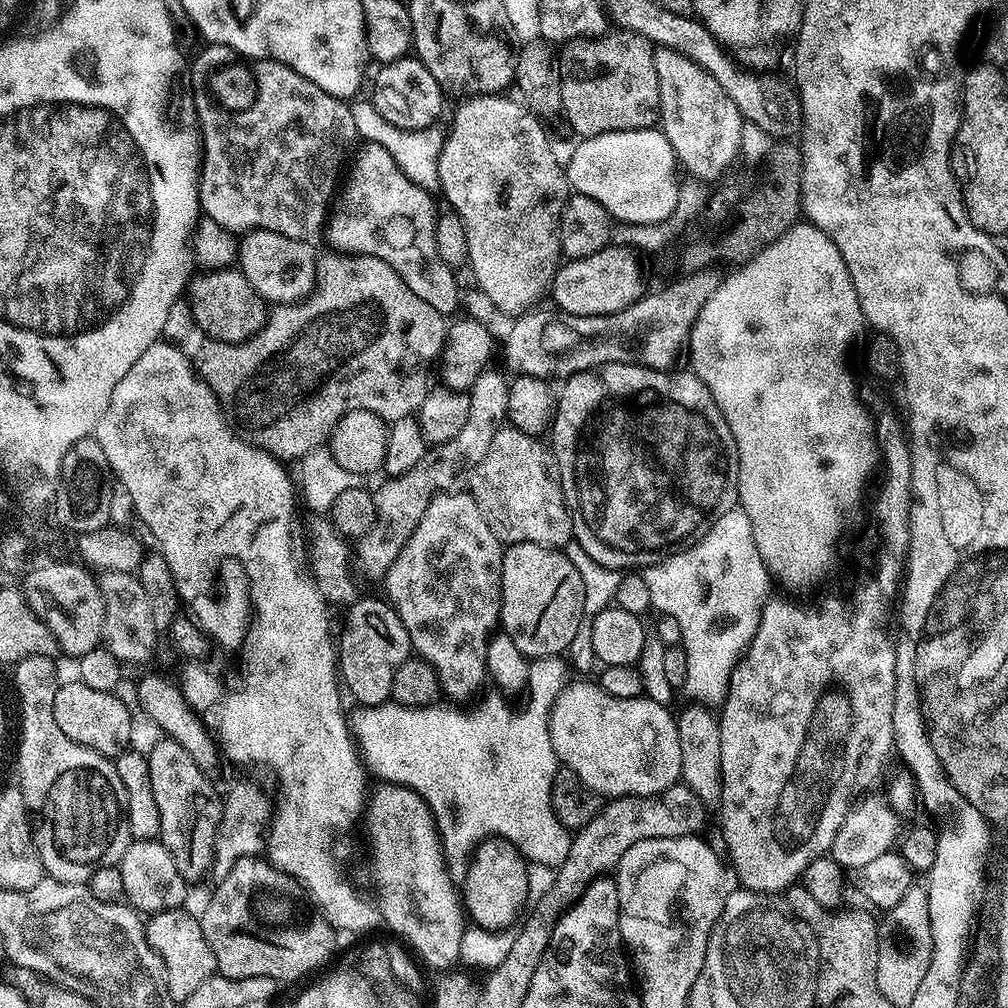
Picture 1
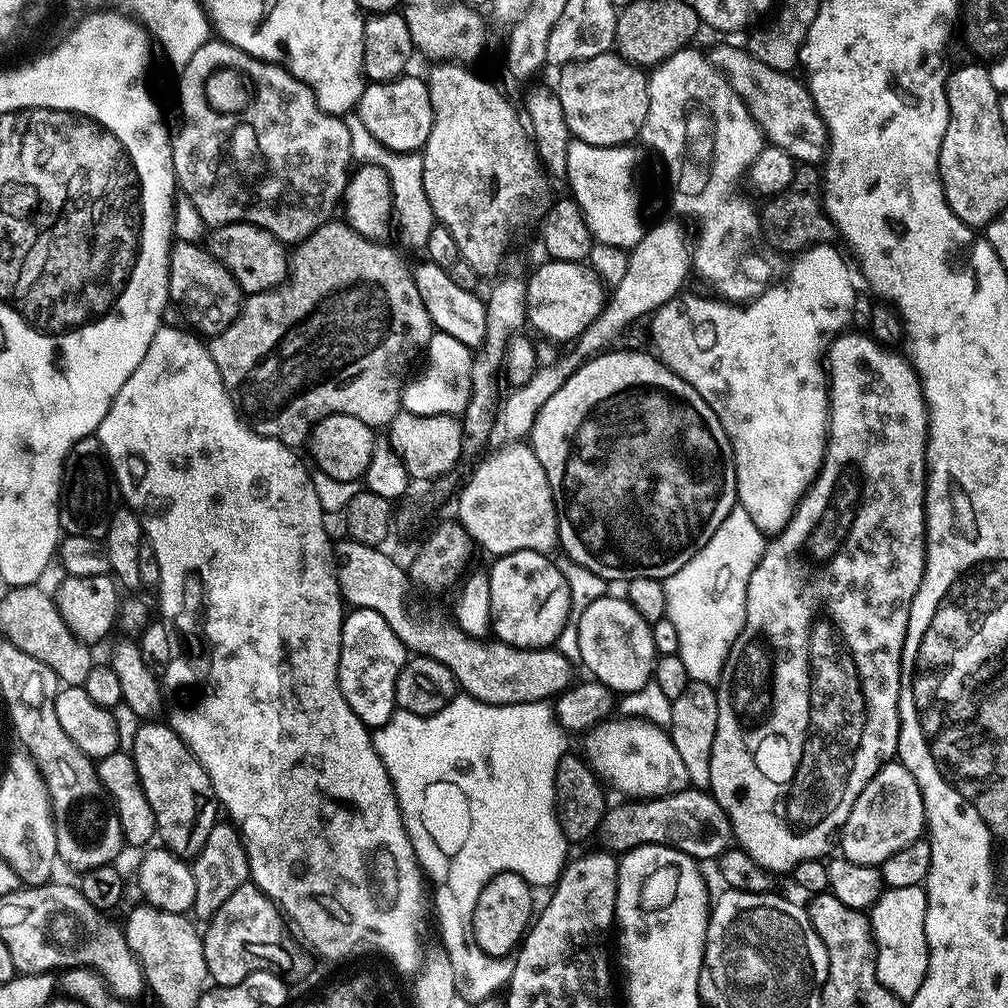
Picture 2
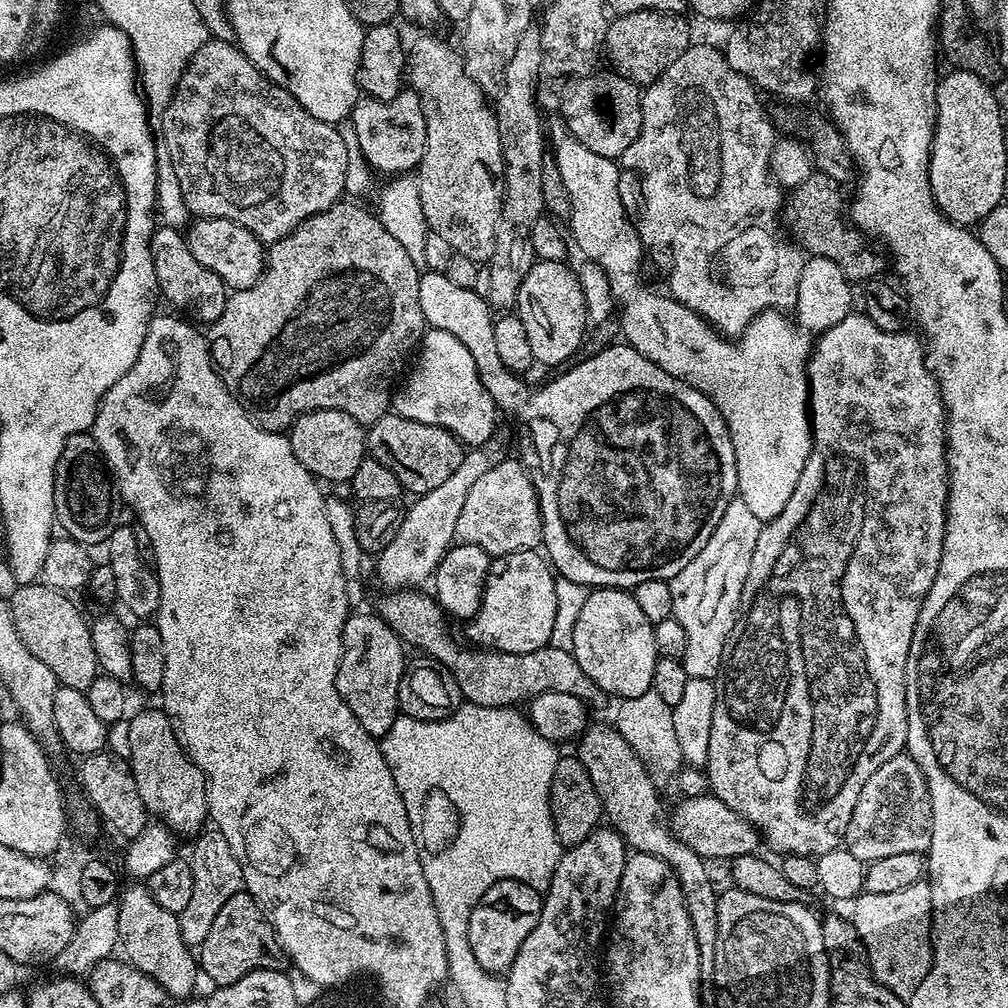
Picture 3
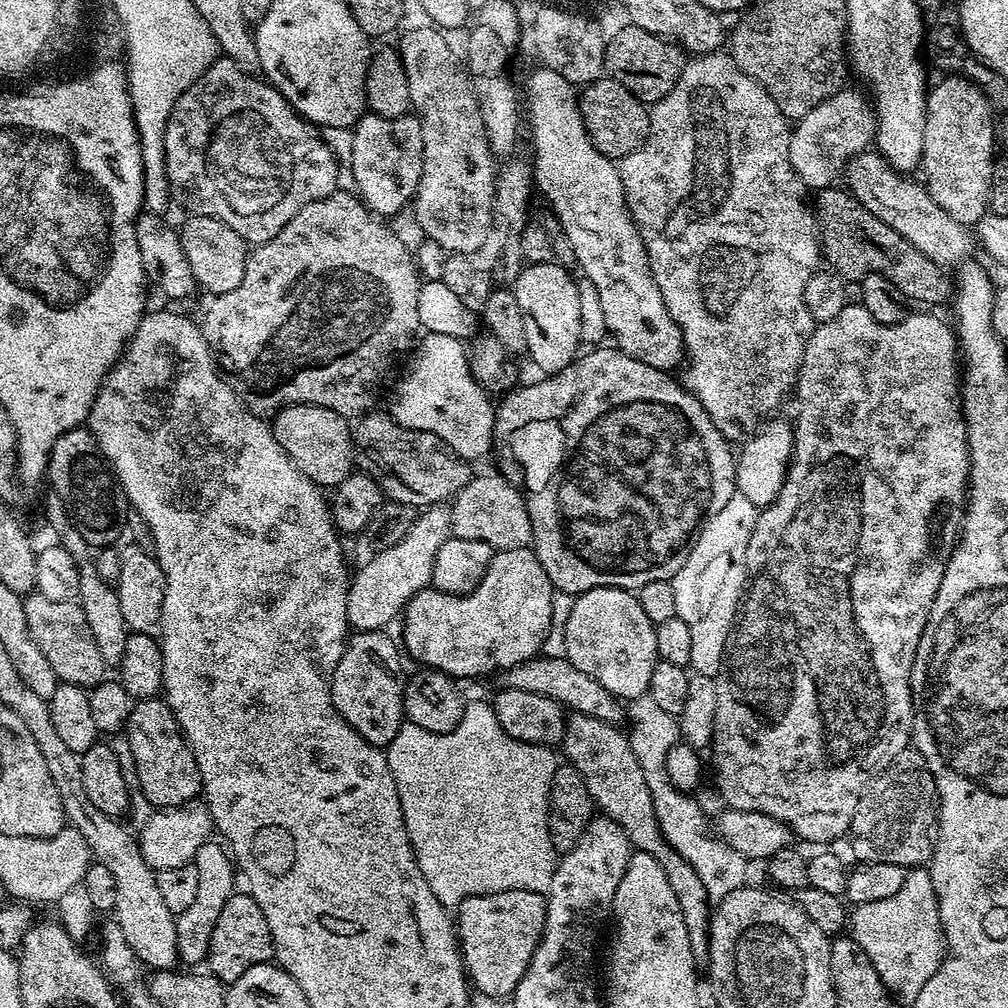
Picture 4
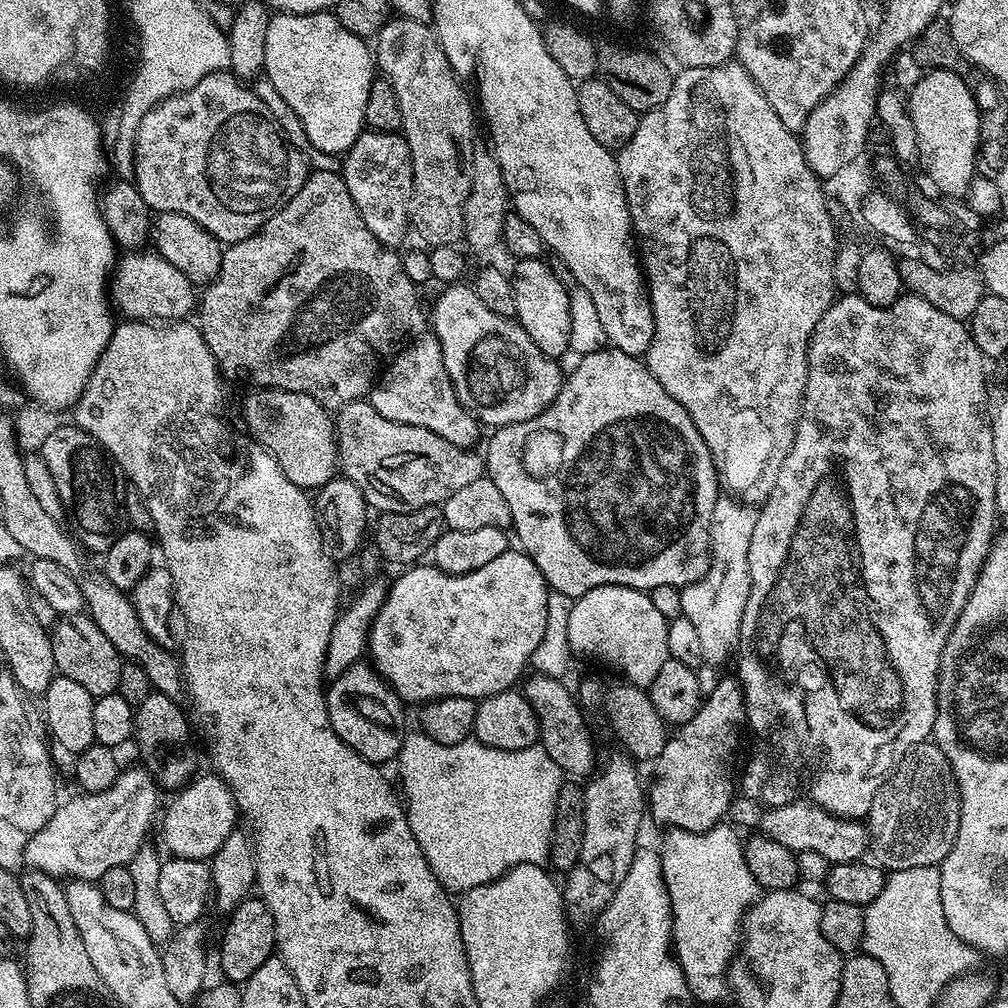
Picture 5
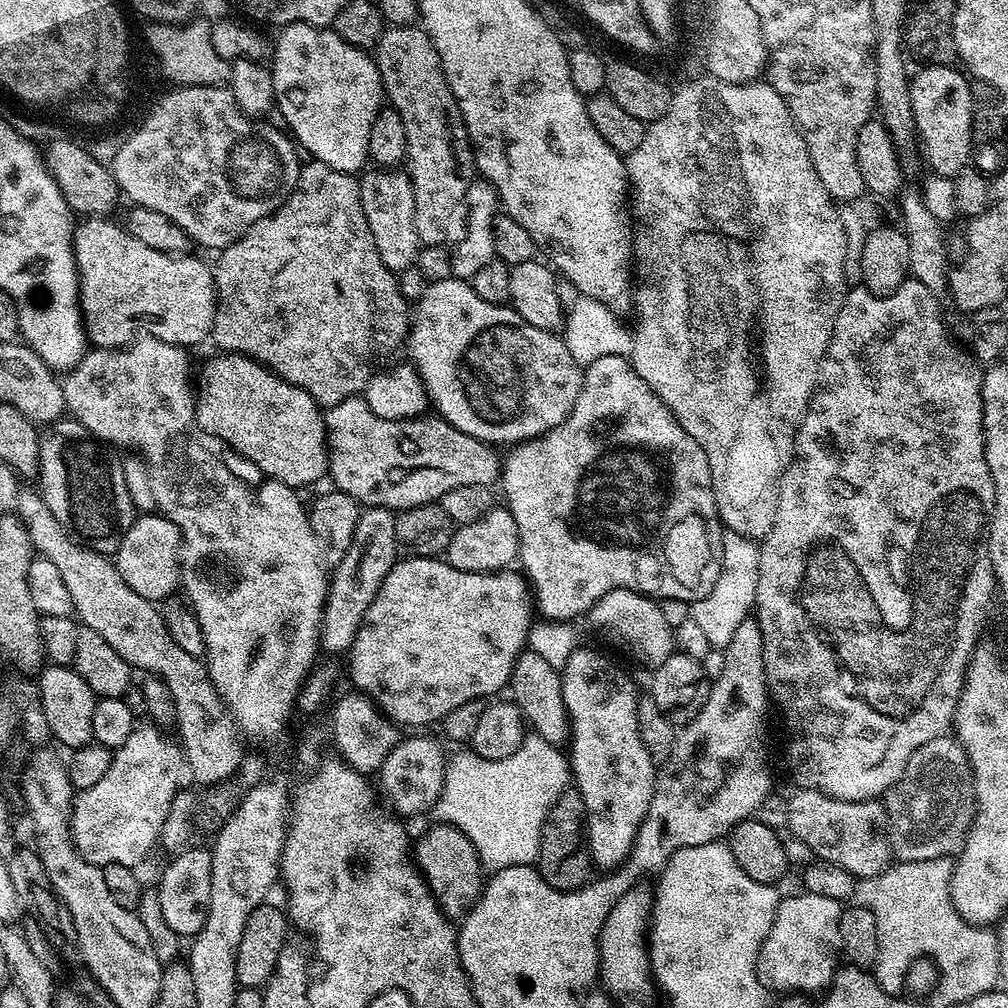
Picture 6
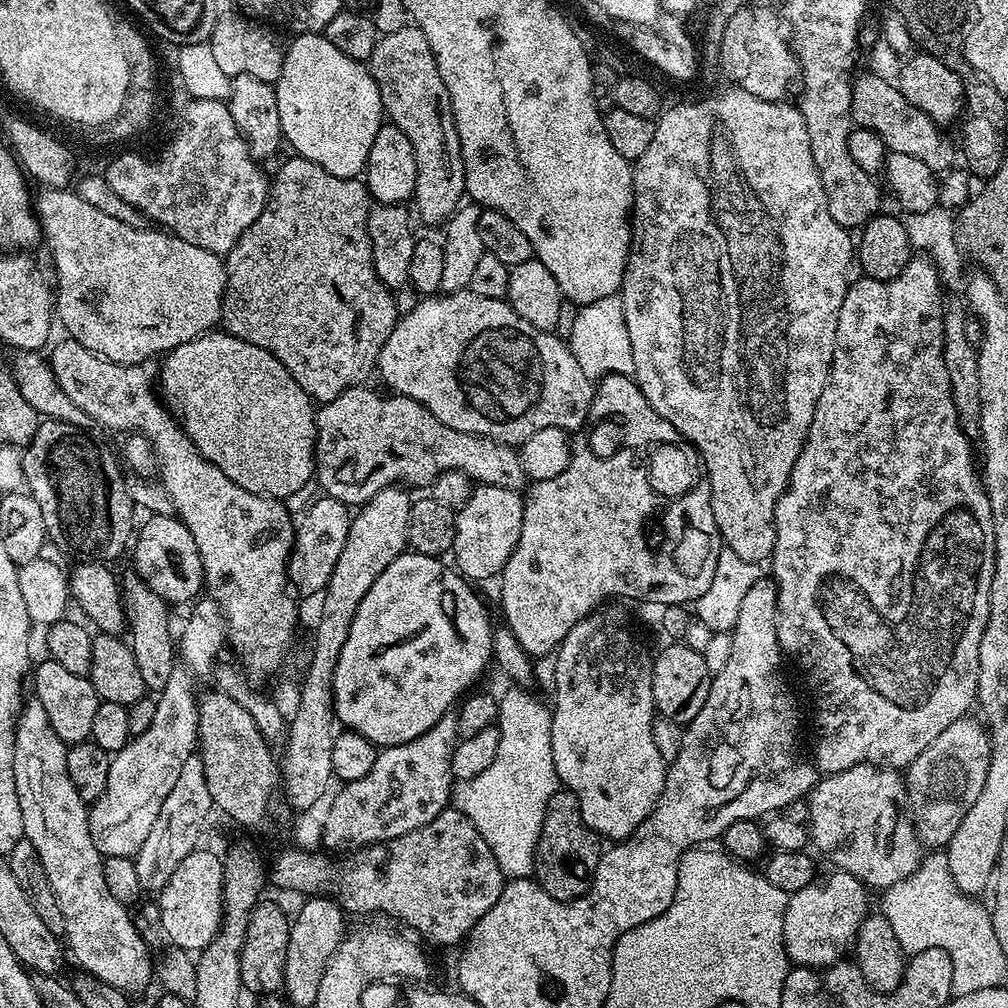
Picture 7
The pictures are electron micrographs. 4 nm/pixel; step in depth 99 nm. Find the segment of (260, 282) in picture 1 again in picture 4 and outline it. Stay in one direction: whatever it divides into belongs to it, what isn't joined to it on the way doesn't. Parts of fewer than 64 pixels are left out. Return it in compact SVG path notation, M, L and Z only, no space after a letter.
M189 215L179 225L178 231L186 262L193 271L195 283L201 289L204 287L212 296L221 296L242 282L250 248L240 235L226 226L226 222L209 216Z

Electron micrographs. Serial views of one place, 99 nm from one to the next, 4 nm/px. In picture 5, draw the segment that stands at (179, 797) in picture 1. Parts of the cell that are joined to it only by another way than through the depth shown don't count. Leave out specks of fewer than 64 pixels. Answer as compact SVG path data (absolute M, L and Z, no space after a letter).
M152 690L140 704L135 705L136 730L134 745L140 751L143 767L147 768L161 789L180 790L197 775L196 748L191 744L192 732L181 705L166 694Z

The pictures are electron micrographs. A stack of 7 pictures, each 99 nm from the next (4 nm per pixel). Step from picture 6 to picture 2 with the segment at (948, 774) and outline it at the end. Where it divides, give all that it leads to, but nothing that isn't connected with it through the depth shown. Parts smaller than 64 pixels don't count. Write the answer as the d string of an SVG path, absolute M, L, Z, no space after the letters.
M885 762L866 790L858 794L850 818L846 818L838 833L838 848L844 851L841 853L845 860L879 866L890 854L898 854L902 846L910 846L910 842L921 839L925 832L924 803L914 774L910 774L904 764Z

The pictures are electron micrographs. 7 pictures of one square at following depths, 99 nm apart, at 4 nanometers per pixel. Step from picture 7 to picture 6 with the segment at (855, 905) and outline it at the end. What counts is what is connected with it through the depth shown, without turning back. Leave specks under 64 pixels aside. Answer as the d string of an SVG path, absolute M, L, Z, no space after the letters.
M804 892L781 899L774 926L758 954L758 974L765 988L780 994L820 994L831 985L842 960L839 936L841 901Z

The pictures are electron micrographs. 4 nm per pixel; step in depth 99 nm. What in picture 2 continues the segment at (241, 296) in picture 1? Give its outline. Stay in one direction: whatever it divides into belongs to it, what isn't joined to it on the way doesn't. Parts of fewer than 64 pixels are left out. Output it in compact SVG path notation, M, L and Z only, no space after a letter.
M173 243L168 291L171 303L177 304L189 323L187 325L206 338L228 329L243 307L244 293L232 272L224 264L218 263L211 252L199 243Z

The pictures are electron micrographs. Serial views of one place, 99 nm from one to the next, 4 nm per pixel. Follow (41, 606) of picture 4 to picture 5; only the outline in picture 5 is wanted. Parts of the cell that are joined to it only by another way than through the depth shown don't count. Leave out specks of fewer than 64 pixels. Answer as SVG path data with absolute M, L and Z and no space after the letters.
M83 611L75 612L72 616L60 616L50 629L50 635L59 675L79 682L84 689L90 690L93 698L117 691L122 665L120 651L114 646L114 642L110 642L110 638L106 638L106 634L102 634L102 630L98 630L91 616Z

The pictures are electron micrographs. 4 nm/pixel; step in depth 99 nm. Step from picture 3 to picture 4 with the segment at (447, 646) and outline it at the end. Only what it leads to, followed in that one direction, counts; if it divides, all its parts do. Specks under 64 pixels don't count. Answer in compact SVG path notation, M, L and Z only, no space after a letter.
M537 655L526 661L525 664L507 669L503 673L503 687L544 695L546 698L558 701L559 704L564 705L565 709L571 710L573 713L581 712L584 715L601 719L602 722L608 724L619 725L620 719L625 719L626 708L619 696L610 694L610 690L606 690L606 686L594 682L594 678L590 678L590 674L582 674L582 670L578 670L578 666L574 666L563 655L544 655Z

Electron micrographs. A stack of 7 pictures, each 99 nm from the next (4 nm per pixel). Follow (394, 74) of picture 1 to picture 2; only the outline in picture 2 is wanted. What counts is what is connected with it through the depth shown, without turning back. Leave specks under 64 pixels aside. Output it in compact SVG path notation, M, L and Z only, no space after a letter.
M405 74L394 80L377 80L365 83L364 93L356 103L364 126L392 152L417 152L423 149L432 129L432 103L427 83L413 74Z

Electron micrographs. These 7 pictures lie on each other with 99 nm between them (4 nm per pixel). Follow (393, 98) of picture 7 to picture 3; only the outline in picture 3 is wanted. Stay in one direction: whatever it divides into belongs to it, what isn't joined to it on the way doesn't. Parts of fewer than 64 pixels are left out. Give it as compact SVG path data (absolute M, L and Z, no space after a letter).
M420 36L413 44L410 44L410 88L420 99L420 105L426 118L426 150L418 169L418 179L420 183L422 211L428 227L434 234L442 234L446 242L450 242L453 252L466 254L466 258L477 262L486 262L494 254L494 234L496 233L496 219L500 213L500 201L504 198L504 185L502 177L504 175L504 145L502 133L499 125L496 124L496 117L490 111L490 104L484 101L485 93L476 81L471 80L464 69L464 61L461 53L456 52L448 44L443 44L436 36Z

